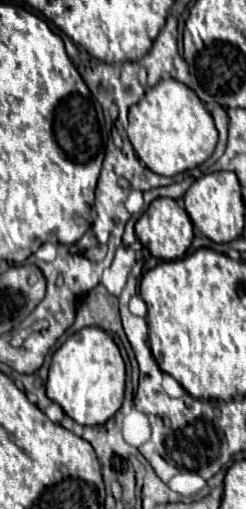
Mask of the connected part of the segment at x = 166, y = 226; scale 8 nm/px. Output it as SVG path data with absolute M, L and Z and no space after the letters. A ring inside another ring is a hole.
M158 197L154 199L148 209L142 213L142 217L136 221L136 237L138 241L158 259L180 259L186 249L190 247L192 243L192 221L190 217L186 215L186 211L178 205L178 201L174 199L168 199L168 197Z

